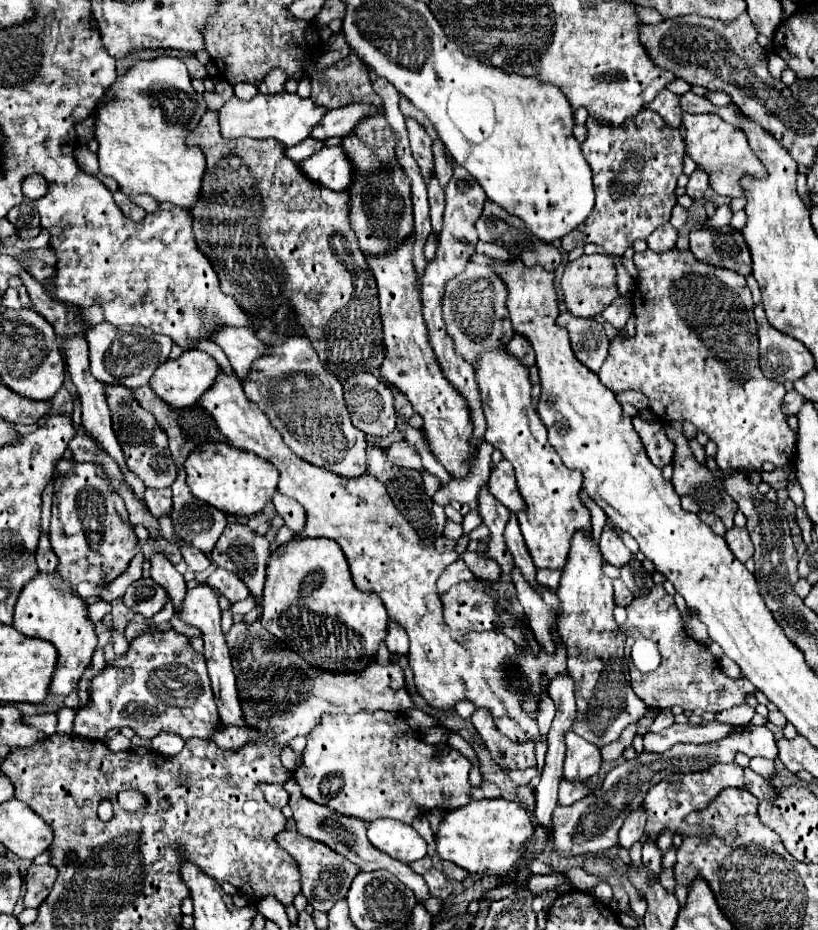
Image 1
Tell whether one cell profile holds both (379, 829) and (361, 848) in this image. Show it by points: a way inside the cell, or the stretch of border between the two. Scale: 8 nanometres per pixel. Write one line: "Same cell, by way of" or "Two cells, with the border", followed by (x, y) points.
Two cells, with the border (367, 823), (367, 837), (374, 845), (374, 848), (378, 848), (378, 850), (385, 852), (388, 856), (410, 865)

